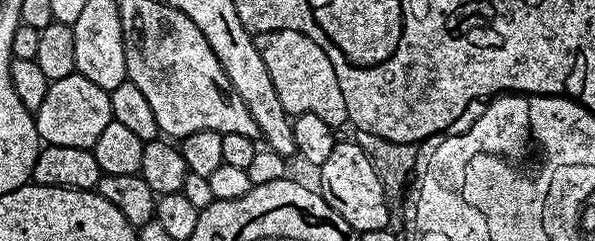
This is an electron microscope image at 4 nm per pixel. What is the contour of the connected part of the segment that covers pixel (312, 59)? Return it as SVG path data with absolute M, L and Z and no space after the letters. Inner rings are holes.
M274 30L259 33L255 42L262 62L266 62L266 74L270 74L270 82L274 82L274 90L278 90L278 98L289 116L318 114L318 118L334 130L349 123L346 98L342 98L342 86L338 86L338 74L334 74L326 50L322 50L314 38L298 34L298 30Z

